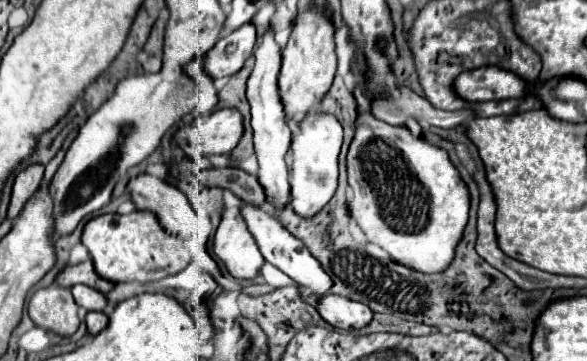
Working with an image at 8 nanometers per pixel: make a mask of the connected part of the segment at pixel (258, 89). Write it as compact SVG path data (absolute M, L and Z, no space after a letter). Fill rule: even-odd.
M272 27L266 29L262 43L254 51L254 69L248 79L246 97L250 101L250 113L252 113L252 129L254 129L254 147L258 155L260 165L260 185L266 191L266 199L270 199L272 205L284 207L288 203L288 167L286 167L286 151L290 147L290 127L284 113L284 105L278 95L278 73L280 73L280 45L274 41Z

